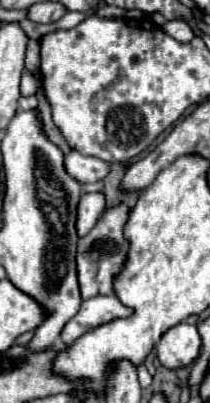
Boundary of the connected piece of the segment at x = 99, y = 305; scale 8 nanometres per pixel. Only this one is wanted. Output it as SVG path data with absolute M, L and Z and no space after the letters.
M94 296L90 300L84 300L78 314L64 326L60 338L66 346L74 344L78 336L84 336L90 332L90 328L98 328L98 324L106 324L116 318L132 316L134 310L126 308L116 296Z

